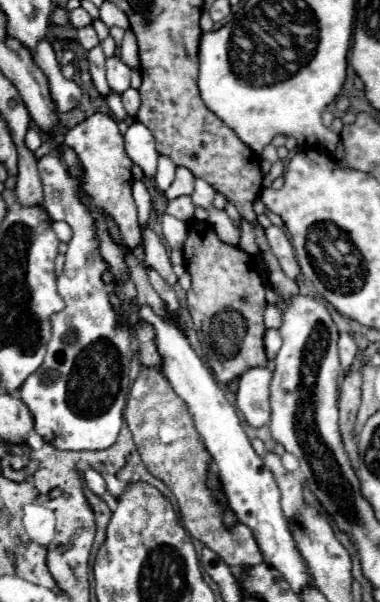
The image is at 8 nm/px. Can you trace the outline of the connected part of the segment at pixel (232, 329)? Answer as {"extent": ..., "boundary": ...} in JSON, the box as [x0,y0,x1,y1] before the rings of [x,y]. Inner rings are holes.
{"extent":[182,220,268,384],"boundary":[[[198,220],[188,222],[188,238],[182,254],[184,266],[192,276],[192,288],[188,290],[186,304],[192,320],[200,328],[198,340],[216,380],[228,384],[232,378],[238,378],[244,370],[248,370],[248,366],[266,366],[264,310],[268,302],[256,260],[238,246],[222,242],[212,224]]]}

